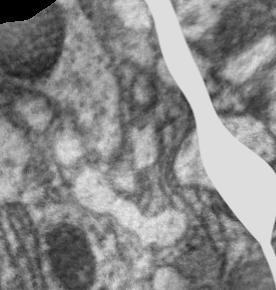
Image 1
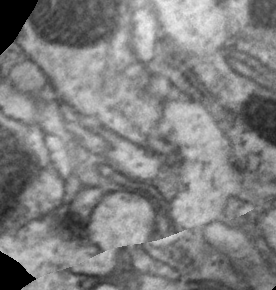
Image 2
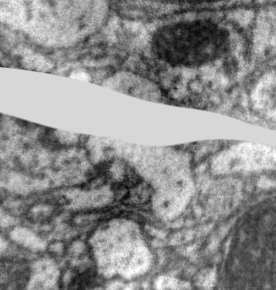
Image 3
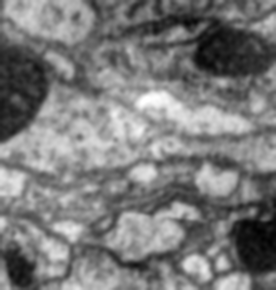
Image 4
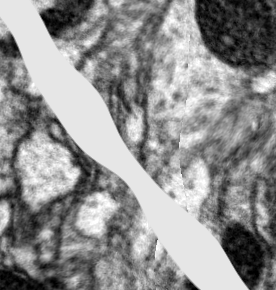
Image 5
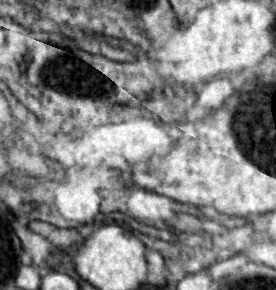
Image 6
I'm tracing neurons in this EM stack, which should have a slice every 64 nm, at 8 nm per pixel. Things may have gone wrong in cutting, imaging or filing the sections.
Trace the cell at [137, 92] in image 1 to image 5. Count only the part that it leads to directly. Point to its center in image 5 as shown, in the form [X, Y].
[130, 90]

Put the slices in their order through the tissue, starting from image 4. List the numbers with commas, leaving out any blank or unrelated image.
4, 5, 6, 2, 3, 1

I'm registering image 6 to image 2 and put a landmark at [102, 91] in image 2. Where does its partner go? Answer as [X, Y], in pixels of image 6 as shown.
[225, 183]

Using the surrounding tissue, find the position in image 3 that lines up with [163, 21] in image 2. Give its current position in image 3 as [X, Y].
[39, 40]

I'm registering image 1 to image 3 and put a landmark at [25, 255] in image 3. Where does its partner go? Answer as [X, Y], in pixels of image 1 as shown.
[216, 51]

